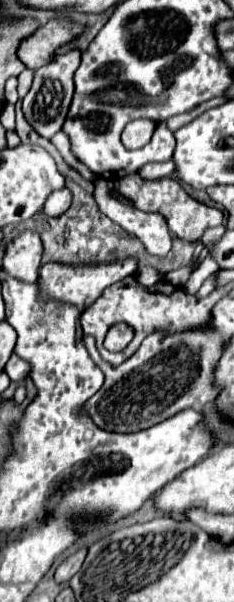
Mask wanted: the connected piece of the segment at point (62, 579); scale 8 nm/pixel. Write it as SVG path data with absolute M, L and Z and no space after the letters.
M80 549L80 551L76 551L74 555L70 555L68 559L64 559L60 565L58 565L58 569L56 569L56 581L58 583L66 583L66 581L70 581L78 571L80 571L80 567L82 567L82 563L84 563L84 557L86 557L86 549Z

